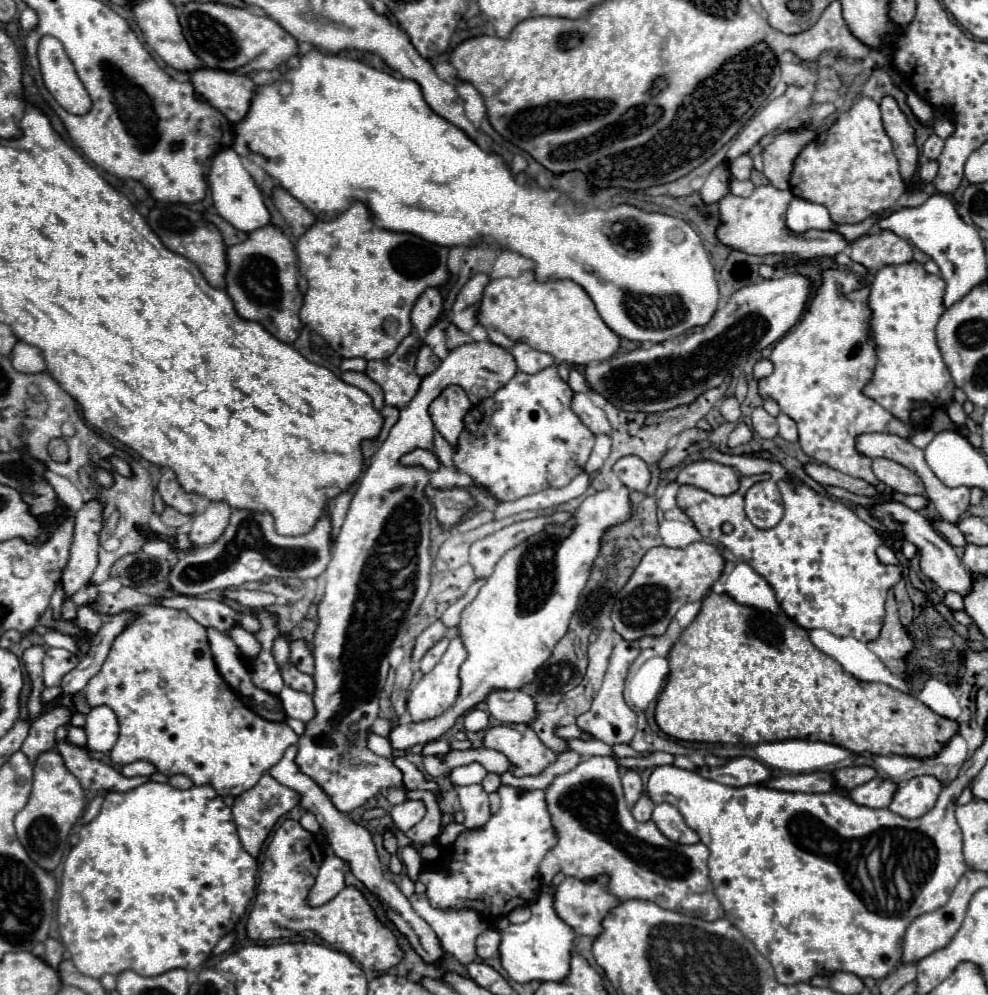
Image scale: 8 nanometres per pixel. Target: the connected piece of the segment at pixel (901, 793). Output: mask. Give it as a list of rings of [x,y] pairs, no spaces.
[[[917,776],[899,786],[889,804],[889,810],[903,818],[919,818],[927,814],[943,790],[943,784],[935,776]]]

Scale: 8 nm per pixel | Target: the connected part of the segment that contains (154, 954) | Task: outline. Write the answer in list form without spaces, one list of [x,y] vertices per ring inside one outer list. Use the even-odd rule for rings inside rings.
[[[145,782],[127,792],[109,792],[105,796],[99,816],[81,828],[79,838],[81,838],[79,844],[71,848],[71,852],[63,864],[63,878],[61,878],[59,904],[57,904],[57,922],[59,922],[61,942],[71,952],[73,964],[77,966],[77,970],[81,974],[91,976],[91,978],[101,978],[103,974],[117,976],[123,970],[133,970],[141,976],[159,976],[159,974],[175,970],[175,968],[193,970],[199,964],[203,964],[211,956],[211,950],[215,948],[215,944],[235,928],[237,920],[246,913],[251,898],[255,896],[257,860],[243,850],[241,840],[237,836],[237,828],[233,824],[231,808],[225,806],[223,798],[209,784],[179,790],[169,784]]]

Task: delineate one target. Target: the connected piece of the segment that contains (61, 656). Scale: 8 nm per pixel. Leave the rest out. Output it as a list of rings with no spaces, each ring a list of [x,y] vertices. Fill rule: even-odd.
[[[49,648],[43,660],[45,686],[59,686],[61,678],[79,664],[79,658],[63,648]]]

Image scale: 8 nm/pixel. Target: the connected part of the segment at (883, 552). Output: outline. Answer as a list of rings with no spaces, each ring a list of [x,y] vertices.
[[[887,546],[877,548],[877,558],[879,558],[881,564],[897,564],[897,566],[901,566],[901,562],[895,556],[895,552],[891,548],[887,548]]]

